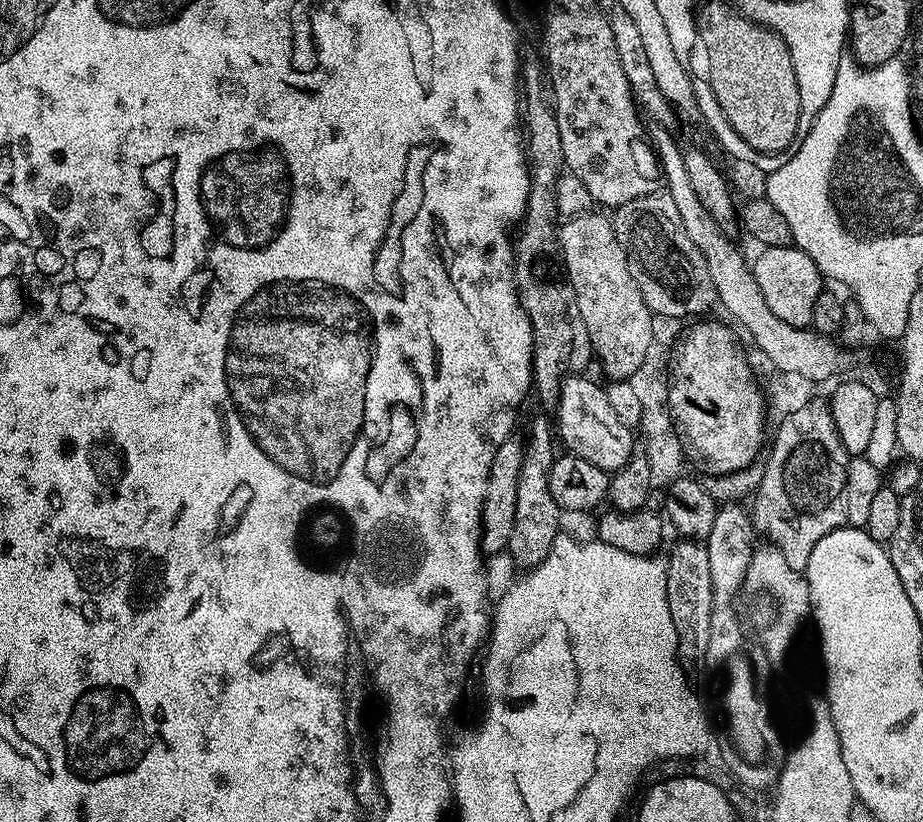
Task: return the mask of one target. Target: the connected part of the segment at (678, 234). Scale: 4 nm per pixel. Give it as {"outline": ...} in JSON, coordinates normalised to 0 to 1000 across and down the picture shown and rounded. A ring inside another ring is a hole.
{"outline":[[[703,231],[699,238],[692,238],[687,241],[683,246],[673,248],[671,253],[666,254],[665,262],[662,264],[663,274],[667,281],[667,288],[670,294],[674,294],[674,304],[678,304],[678,319],[680,320],[680,327],[683,333],[687,338],[687,343],[691,343],[691,353],[696,358],[696,363],[700,367],[700,372],[712,386],[715,384],[754,384],[750,387],[758,387],[764,383],[763,380],[770,370],[777,369],[776,354],[774,353],[774,343],[769,343],[769,328],[765,328],[765,314],[761,314],[761,309],[756,305],[756,299],[752,299],[752,294],[748,294],[746,287],[743,285],[743,280],[739,280],[739,270],[735,265],[735,251],[730,251],[730,241],[724,238],[723,232]]]}

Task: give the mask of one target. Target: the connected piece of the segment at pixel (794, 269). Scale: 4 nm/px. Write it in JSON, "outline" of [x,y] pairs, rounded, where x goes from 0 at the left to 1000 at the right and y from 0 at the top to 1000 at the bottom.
{"outline":[[[861,299],[828,302],[824,308],[819,318],[817,315],[814,318],[813,325],[821,343],[821,353],[826,353],[826,363],[830,363],[830,372],[834,372],[834,378],[841,386],[847,387],[847,392],[853,392],[855,397],[876,398],[882,387],[882,367],[886,364],[886,358],[895,350],[894,337],[889,336],[886,324],[882,324],[882,314],[878,314],[878,309]]]}

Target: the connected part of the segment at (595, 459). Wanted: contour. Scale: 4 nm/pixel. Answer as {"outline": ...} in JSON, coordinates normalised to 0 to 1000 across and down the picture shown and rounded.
{"outline":[[[621,455],[611,459],[607,470],[607,483],[602,487],[600,505],[607,510],[605,516],[605,535],[612,540],[614,549],[626,557],[635,557],[644,567],[648,567],[657,575],[668,574],[678,567],[685,556],[686,522],[680,521],[665,504],[661,495],[661,487],[653,471],[649,472],[641,462],[636,462],[636,456]]]}

